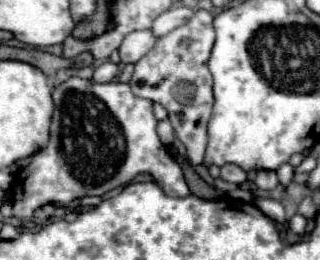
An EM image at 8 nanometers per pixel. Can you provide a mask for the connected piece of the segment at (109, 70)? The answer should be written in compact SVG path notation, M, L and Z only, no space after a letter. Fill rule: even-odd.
M105 61L103 65L99 65L99 69L95 69L95 75L93 75L93 81L95 83L107 83L111 79L115 79L115 75L119 73L119 67L111 61Z

